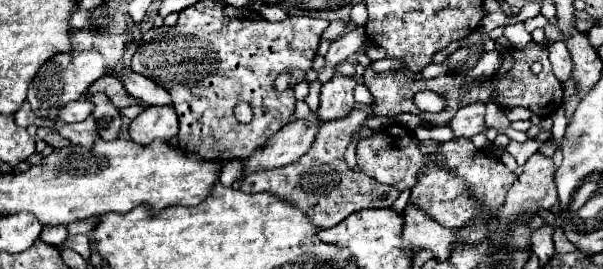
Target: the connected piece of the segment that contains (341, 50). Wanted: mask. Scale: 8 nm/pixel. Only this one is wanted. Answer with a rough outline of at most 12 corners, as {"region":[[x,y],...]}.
{"region":[[362,26],[334,40],[318,72],[322,84],[334,76],[334,68],[346,62],[360,46]]}

